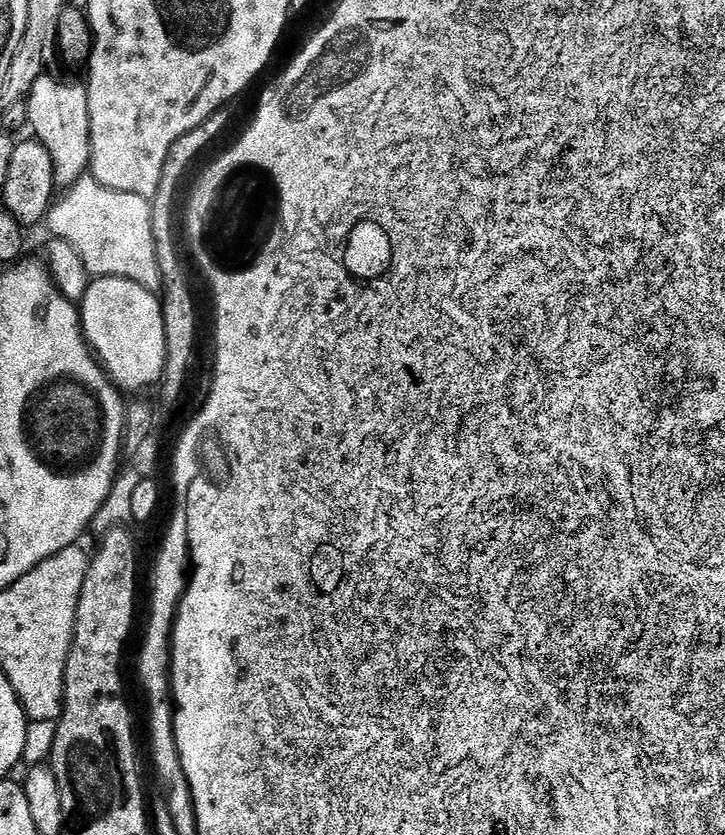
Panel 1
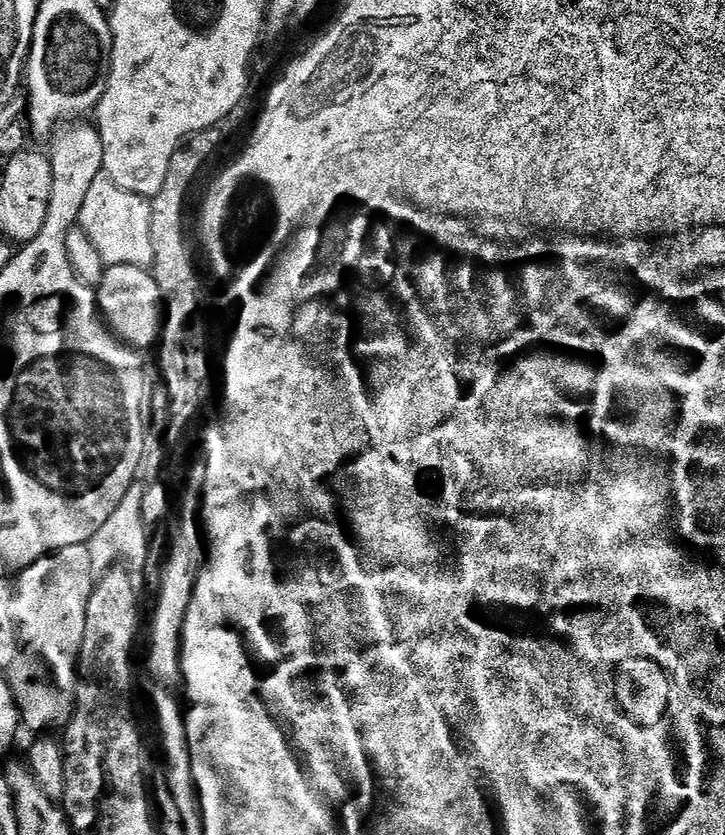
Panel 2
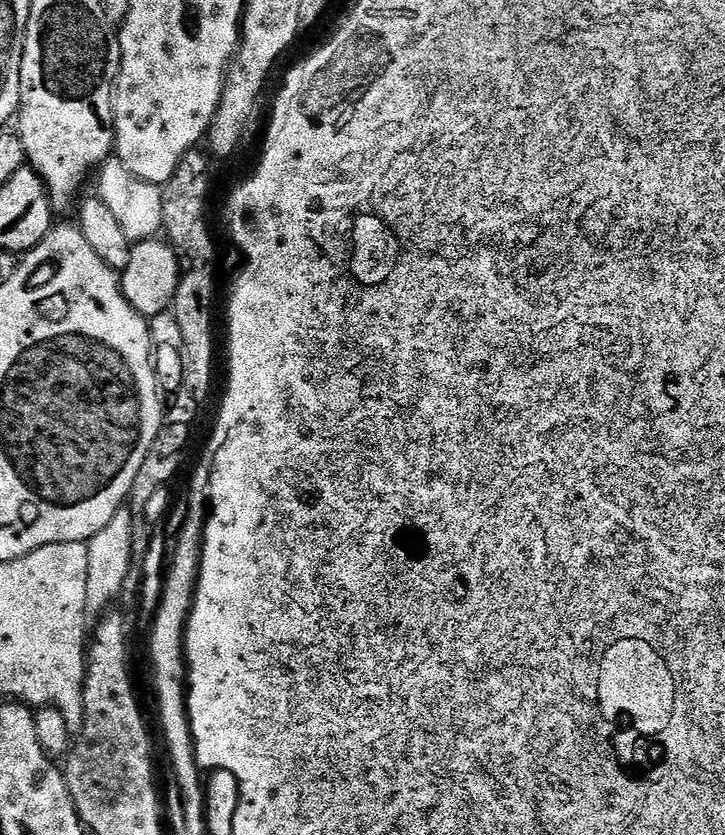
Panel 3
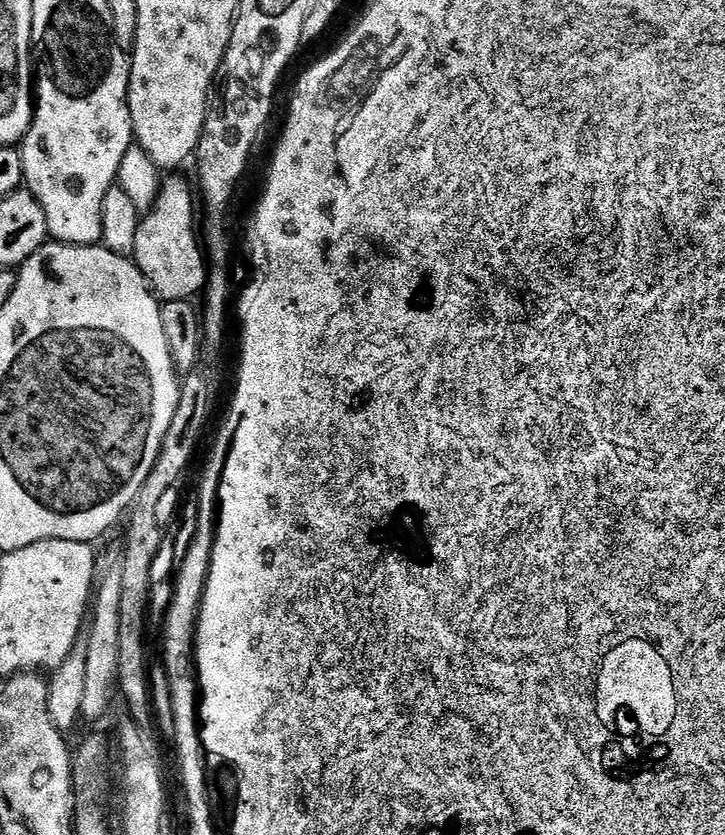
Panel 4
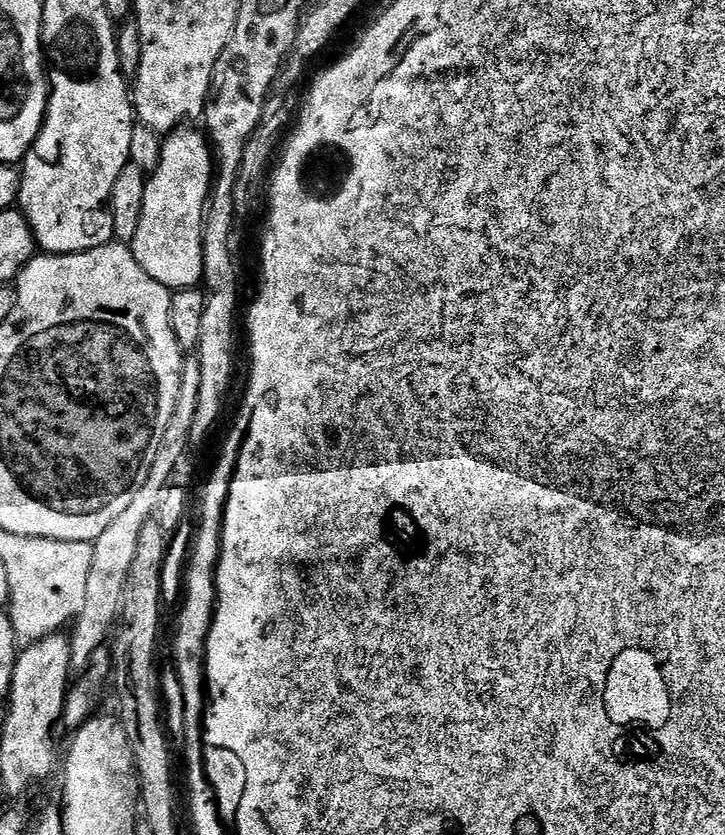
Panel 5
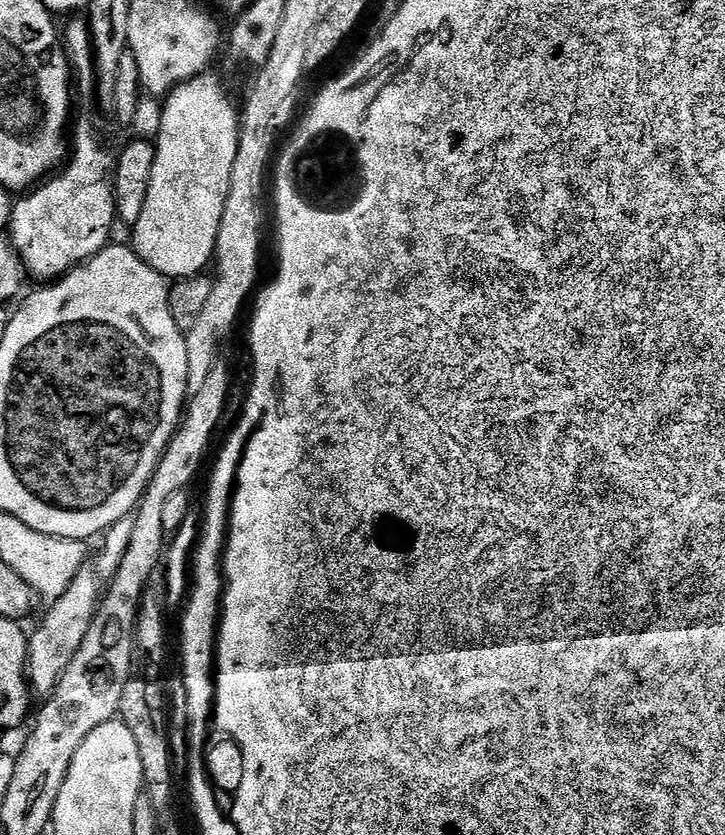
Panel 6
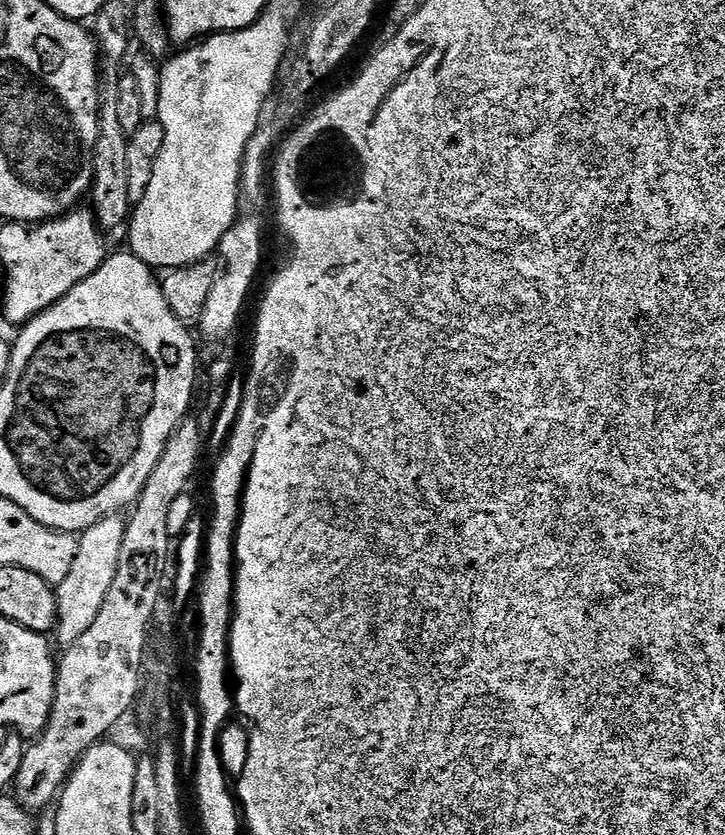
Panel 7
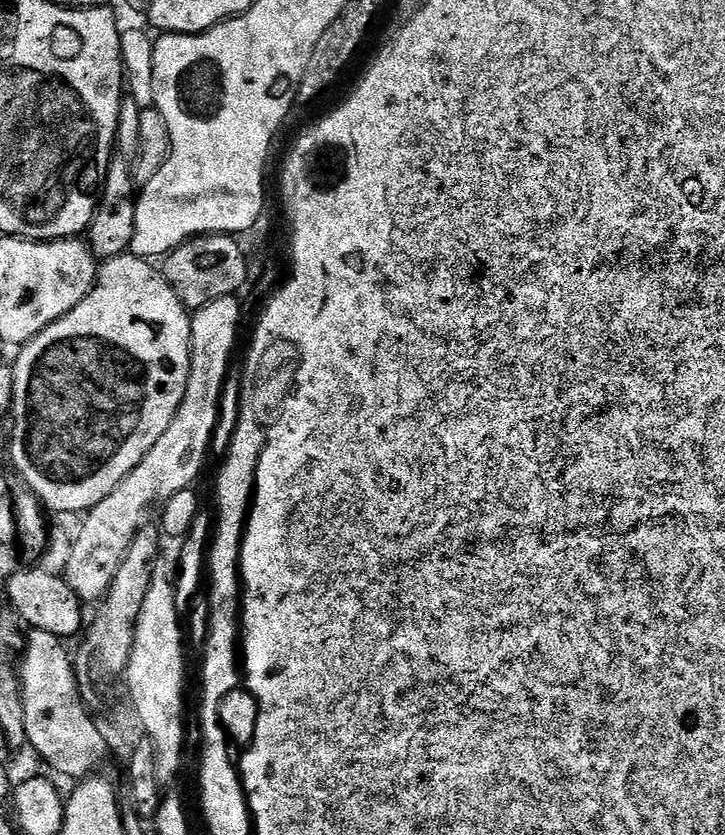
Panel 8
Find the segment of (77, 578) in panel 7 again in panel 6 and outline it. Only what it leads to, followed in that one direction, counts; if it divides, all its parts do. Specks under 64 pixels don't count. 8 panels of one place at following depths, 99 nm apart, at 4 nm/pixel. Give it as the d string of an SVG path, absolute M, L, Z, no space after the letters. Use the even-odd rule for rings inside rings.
M85 566L78 570L74 582L62 594L62 598L51 601L48 613L44 616L44 621L36 628L36 633L31 633L28 642L28 670L30 673L30 684L34 689L35 695L40 698L47 698L52 695L52 691L58 686L66 666L70 666L70 658L78 654L78 646L82 646L82 638L86 638L86 630L90 630L92 619L96 617L97 607L102 599L102 581L96 574L95 567Z

